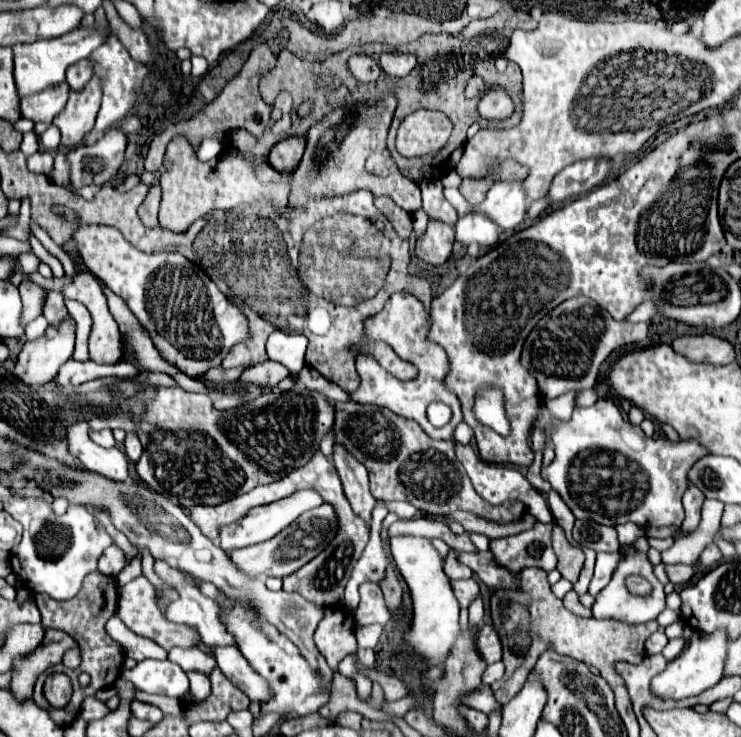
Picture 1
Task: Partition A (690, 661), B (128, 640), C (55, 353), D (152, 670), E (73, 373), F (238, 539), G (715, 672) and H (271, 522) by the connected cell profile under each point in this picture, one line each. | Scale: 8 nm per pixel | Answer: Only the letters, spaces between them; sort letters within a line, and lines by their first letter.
A G
B
C
D
E
F H

